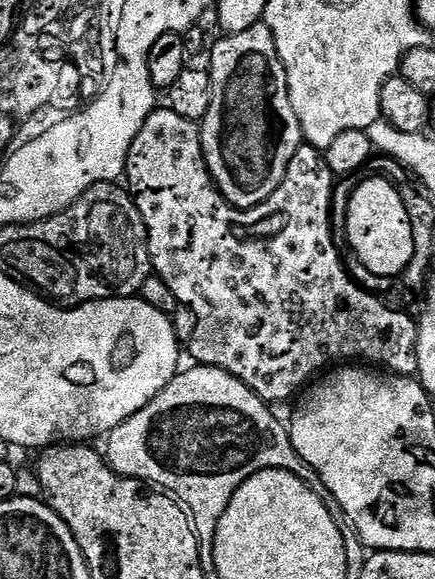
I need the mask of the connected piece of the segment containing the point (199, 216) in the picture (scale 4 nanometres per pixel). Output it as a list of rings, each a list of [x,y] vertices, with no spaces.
[[[169,108],[152,110],[151,115],[145,120],[141,132],[137,132],[137,136],[129,148],[125,186],[131,199],[135,202],[135,207],[141,212],[147,229],[152,271],[169,286],[178,305],[189,307],[196,314],[196,320],[199,321],[195,338],[189,343],[191,354],[195,357],[194,361],[200,366],[212,366],[229,372],[234,378],[240,378],[262,402],[268,404],[283,402],[286,398],[291,397],[294,399],[312,379],[322,375],[324,371],[336,364],[351,364],[356,360],[362,360],[364,363],[374,364],[384,371],[400,376],[415,376],[419,372],[417,368],[419,327],[416,319],[402,314],[399,310],[394,310],[391,306],[386,306],[382,302],[382,297],[362,289],[360,283],[349,273],[341,252],[334,246],[331,235],[331,198],[336,183],[336,175],[331,173],[326,157],[320,151],[304,144],[293,156],[283,177],[283,183],[273,192],[273,196],[269,196],[264,202],[253,208],[239,210],[223,199],[221,192],[211,179],[211,174],[207,170],[207,161],[203,155],[203,135],[200,127],[194,122],[185,120],[185,116],[177,116],[177,112],[173,112]]]

